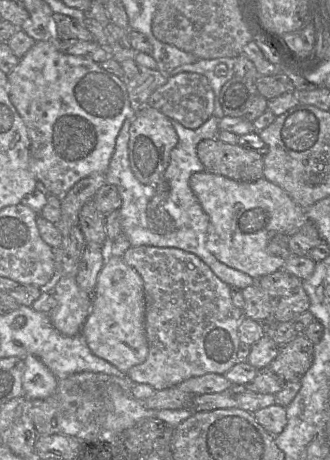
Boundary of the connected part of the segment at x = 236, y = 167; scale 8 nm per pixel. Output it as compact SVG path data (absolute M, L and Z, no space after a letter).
M217 138L199 142L197 154L205 166L205 171L227 177L237 182L250 183L264 177L263 156L255 150L240 146L239 144L225 143Z

